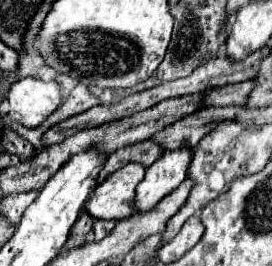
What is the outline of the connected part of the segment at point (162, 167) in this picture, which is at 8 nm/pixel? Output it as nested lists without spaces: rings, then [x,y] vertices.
[[[181,145],[175,151],[165,151],[145,173],[145,179],[137,187],[137,211],[153,209],[165,195],[177,189],[185,177],[191,161],[189,145]]]

